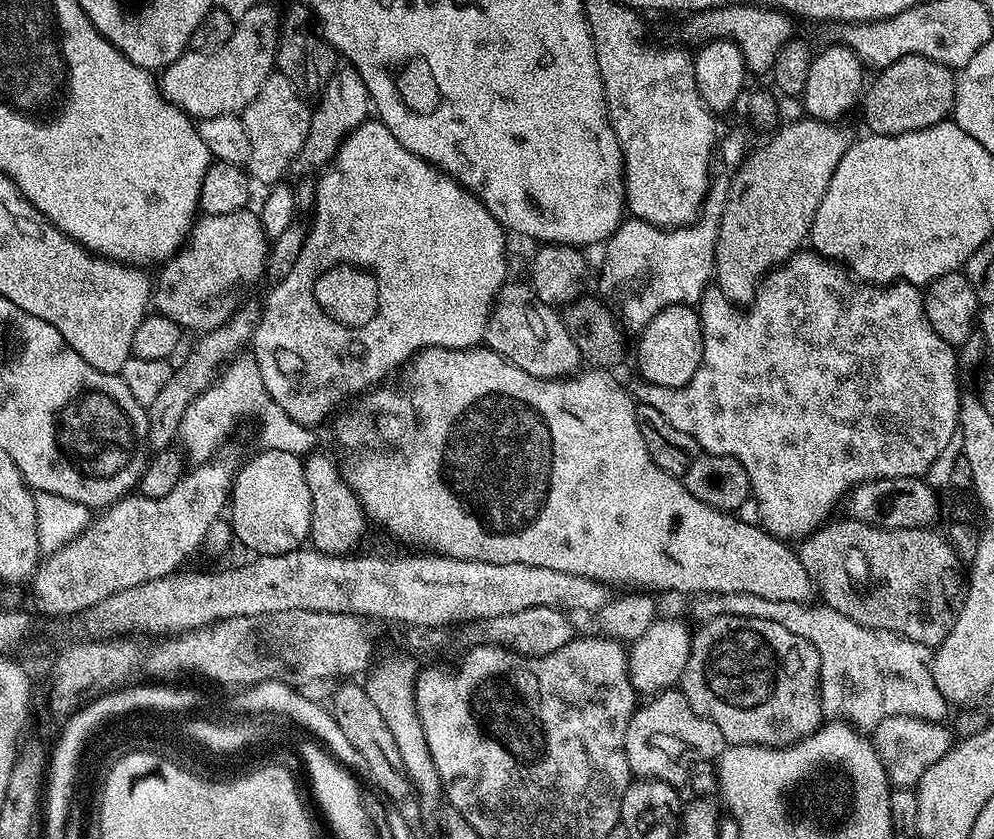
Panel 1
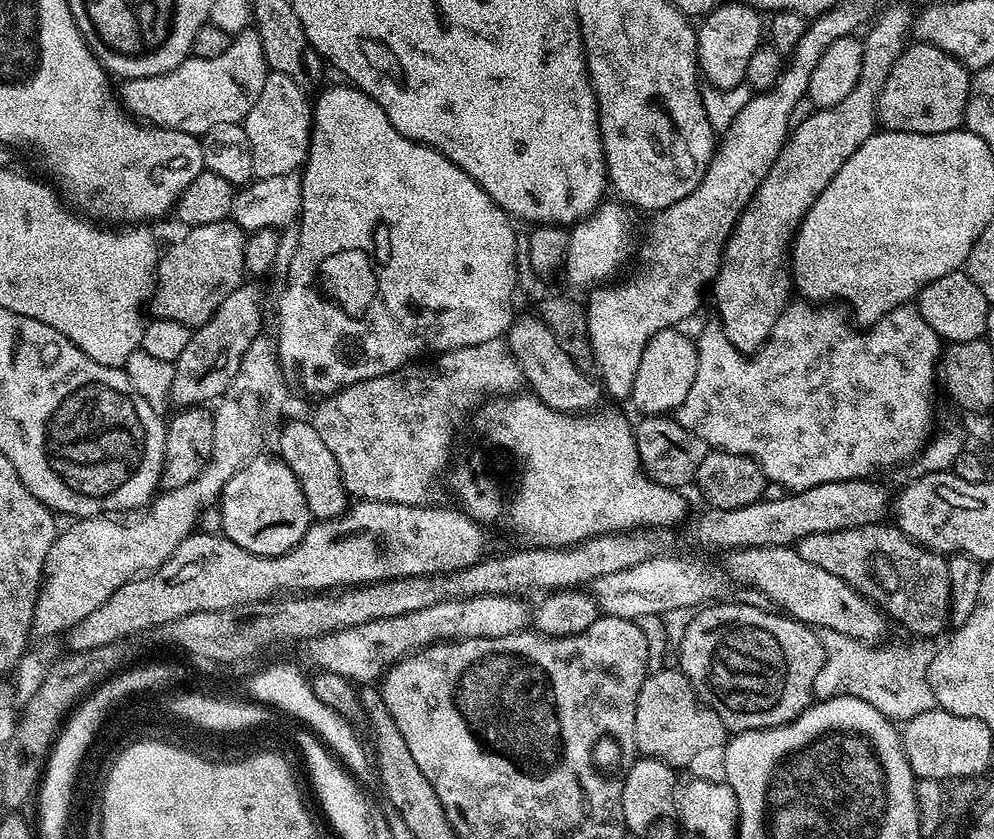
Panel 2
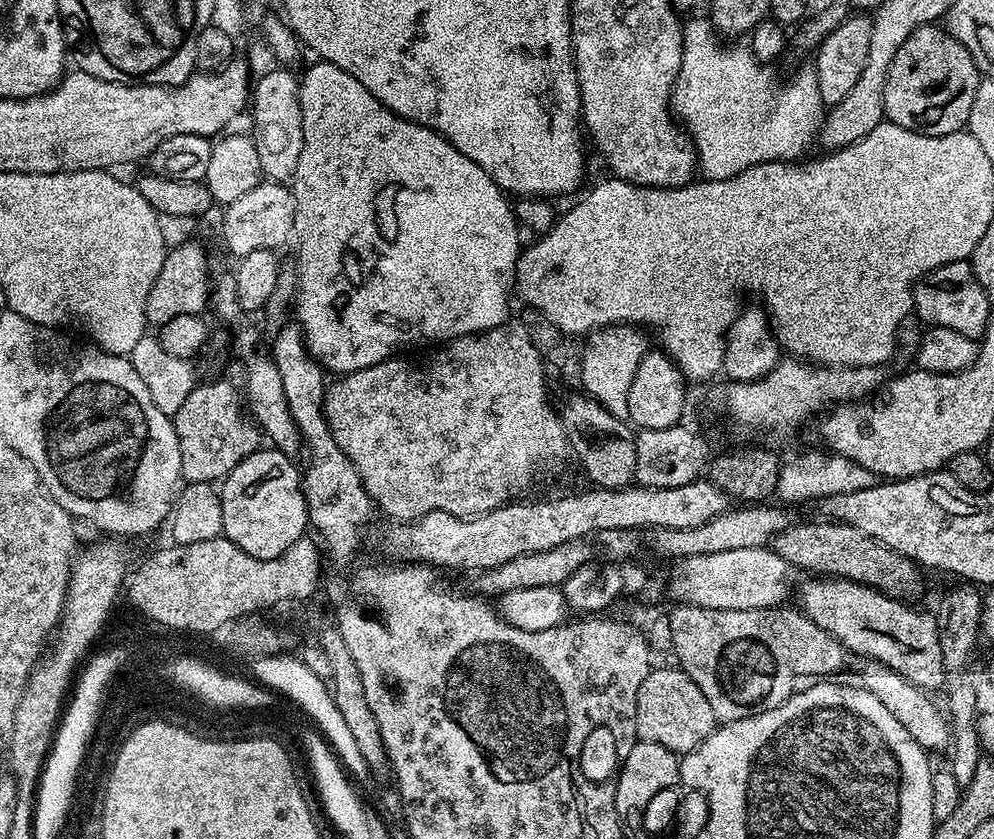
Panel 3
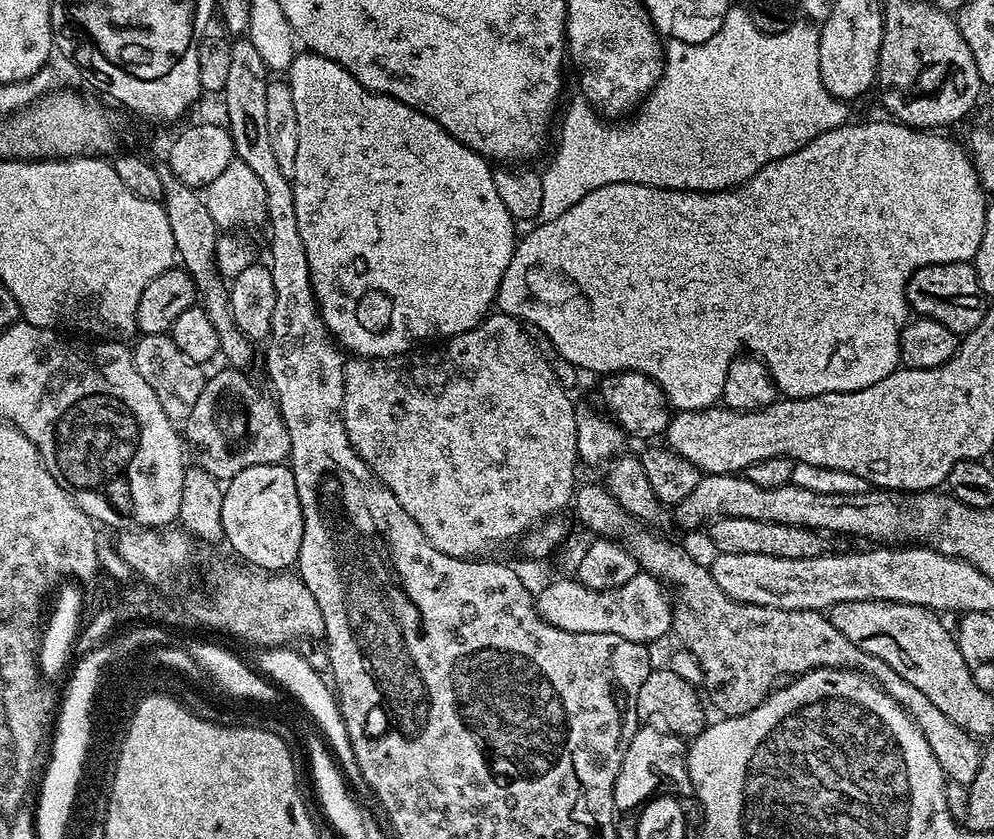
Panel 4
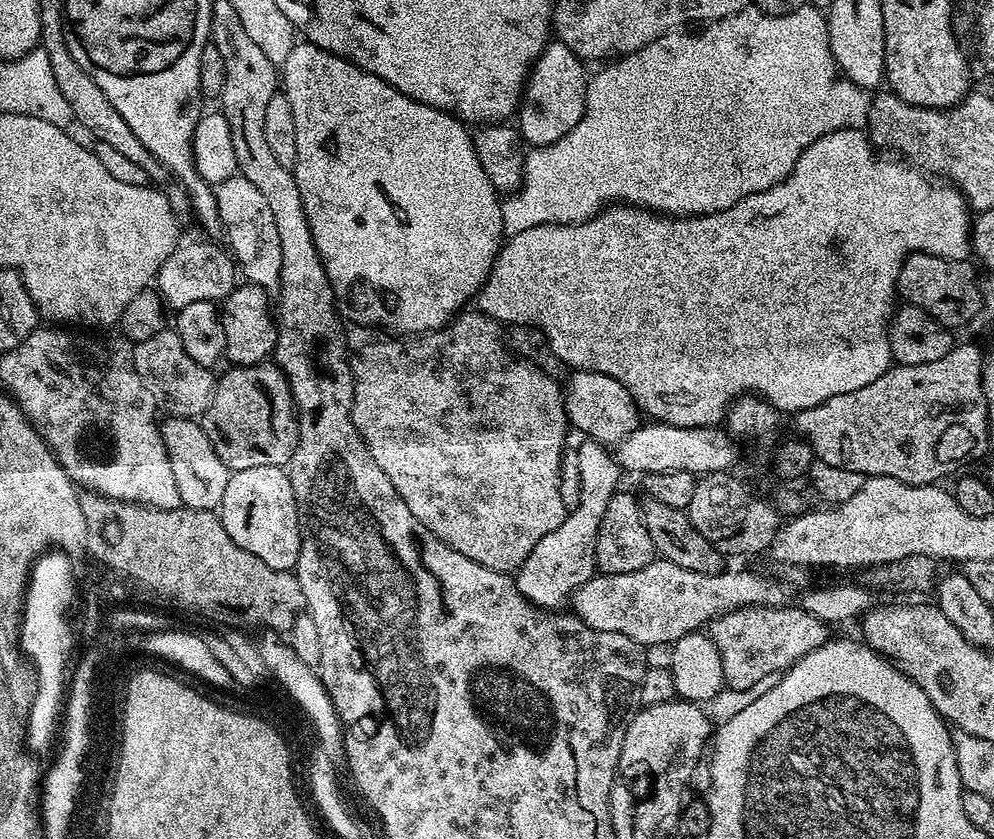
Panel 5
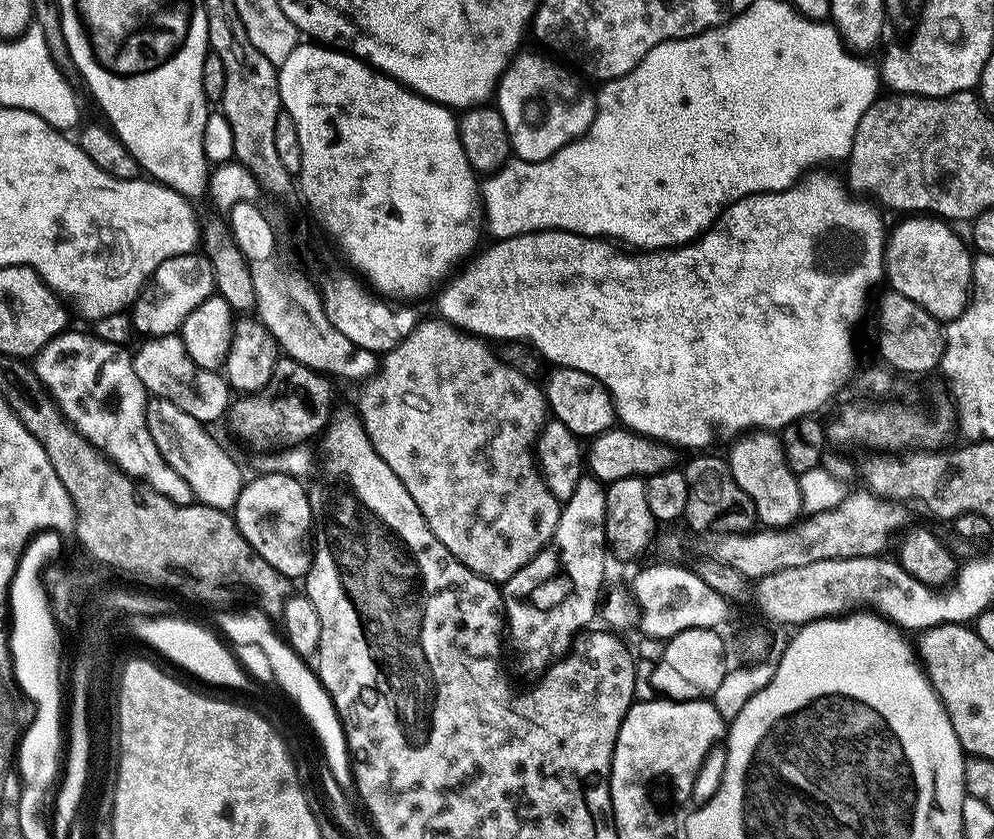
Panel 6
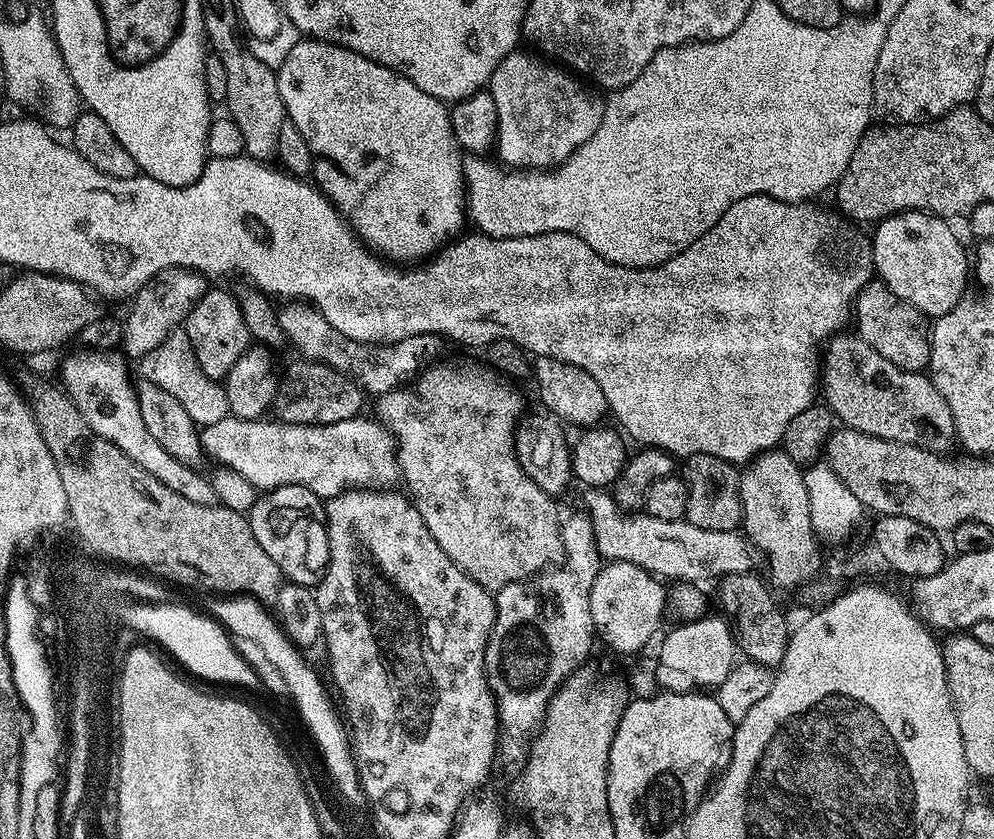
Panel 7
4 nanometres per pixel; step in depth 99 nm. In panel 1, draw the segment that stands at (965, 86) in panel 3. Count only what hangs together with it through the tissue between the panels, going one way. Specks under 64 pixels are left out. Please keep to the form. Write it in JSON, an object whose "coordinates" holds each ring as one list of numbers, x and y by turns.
{"coordinates":[[925,56,898,58,875,73,876,81,867,85,862,96,864,124,873,136,897,136,943,124,952,115,956,101,953,69]]}

